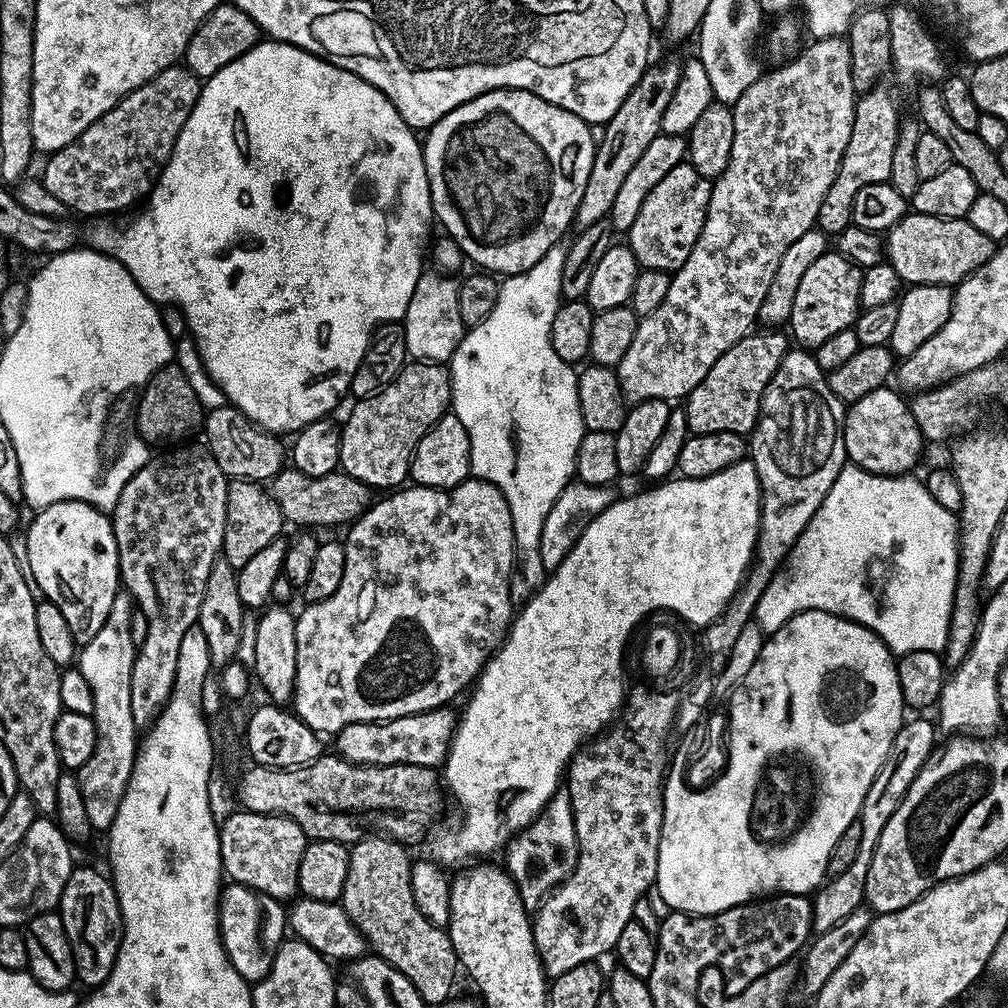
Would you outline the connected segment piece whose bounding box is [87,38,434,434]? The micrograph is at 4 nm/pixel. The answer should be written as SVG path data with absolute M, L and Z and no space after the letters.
M264 38L250 50L246 50L246 54L234 58L234 62L222 66L216 73L203 81L198 102L192 107L190 118L186 118L186 122L176 139L176 145L172 148L172 153L168 155L167 162L160 169L160 174L156 177L156 182L152 185L152 190L146 197L146 203L139 209L141 212L133 220L124 220L128 218L117 219L120 220L117 224L114 222L115 219L112 218L97 219L93 223L96 225L88 232L87 243L95 248L97 252L103 252L105 256L110 256L120 263L132 275L134 282L138 282L138 286L147 294L148 299L153 304L165 306L164 304L176 303L180 307L180 312L184 315L184 320L188 323L189 330L192 331L189 333L191 339L196 342L196 349L200 352L204 369L208 371L215 384L220 387L225 401L231 407L237 408L242 414L246 414L246 418L250 418L259 428L264 428L268 432L273 434L285 434L284 432L295 434L301 428L306 427L307 424L312 424L315 420L325 419L339 406L344 392L346 396L346 393L351 389L354 374L366 354L368 343L372 340L376 329L382 324L395 324L403 321L406 310L410 306L410 298L414 298L414 286L418 286L418 278L425 271L426 245L429 243L428 227L434 224L434 213L432 199L430 198L430 182L424 165L424 150L418 136L416 140L416 136L417 133L409 128L408 123L398 114L398 110L394 105L370 82L358 78L358 74L354 74L350 70L342 70L338 66L331 64L329 60L325 60L324 57L316 56L312 52L302 50L293 44L283 44L280 40Z

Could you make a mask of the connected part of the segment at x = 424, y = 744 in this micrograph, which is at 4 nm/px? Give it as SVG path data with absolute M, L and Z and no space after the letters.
M451 707L431 708L429 712L410 714L393 720L370 722L354 722L348 724L341 732L335 733L335 751L351 764L413 764L439 769L448 756L448 748L452 744L452 736L456 733L458 723L457 713L451 712Z

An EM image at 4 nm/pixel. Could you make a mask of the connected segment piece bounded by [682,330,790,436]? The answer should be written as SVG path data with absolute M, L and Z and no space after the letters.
M768 330L765 332L768 332L765 336L756 336L757 334L743 336L734 346L730 346L730 350L726 350L726 354L722 354L722 358L718 358L718 362L714 362L714 366L710 366L706 378L702 378L702 382L698 382L698 386L694 386L694 390L688 393L686 397L688 405L683 405L682 411L688 419L689 433L733 432L744 436L751 433L752 429L756 427L756 419L760 417L760 403L766 386L770 382L770 378L774 378L774 370L778 370L784 355L790 351L789 337L785 333L785 337L780 333L783 331Z

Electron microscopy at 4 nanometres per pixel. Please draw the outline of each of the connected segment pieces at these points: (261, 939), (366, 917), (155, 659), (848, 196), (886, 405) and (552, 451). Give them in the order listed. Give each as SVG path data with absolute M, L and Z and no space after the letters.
M229 883L221 891L220 941L234 970L238 970L244 980L255 982L266 978L274 962L274 954L285 939L286 908L281 901L241 884Z
M379 834L365 835L350 848L350 866L342 903L346 914L358 926L371 951L390 962L422 994L425 1005L439 1006L453 995L452 983L458 973L456 951L447 931L434 926L418 910L410 886L413 861L399 840Z
M193 442L175 447L162 457L153 457L149 459L143 467L139 468L134 475L131 476L130 481L123 487L121 494L119 494L118 502L115 504L115 510L111 513L110 519L112 522L112 529L115 534L115 544L118 546L119 556L119 570L121 576L121 583L125 589L133 596L133 601L144 618L147 621L146 637L141 644L137 645L136 656L134 660L134 667L131 670L130 676L130 710L133 715L134 724L138 730L146 730L151 727L153 721L160 715L164 704L172 695L172 688L174 678L176 677L178 664L178 651L182 644L182 637L186 631L195 627L199 623L202 597L205 593L206 581L210 576L210 568L214 562L219 559L223 551L225 526L226 526L226 494L228 493L228 485L230 483L229 477L218 462L214 460L214 456L207 448L205 443L192 444Z
M877 86L857 99L854 126L850 130L850 142L846 142L846 150L842 154L838 174L834 182L830 182L830 190L826 190L826 198L822 198L822 206L818 206L815 227L819 231L835 234L846 230L852 223L854 197L858 195L858 190L862 190L862 186L883 184L888 181L890 162L894 162L894 146L900 133L901 123L900 108L884 86Z
M885 386L878 390L870 390L866 398L858 398L858 402L847 405L844 414L844 455L851 463L858 465L863 472L873 472L879 476L902 476L913 471L912 467L920 460L926 441L918 430L914 416L907 399L899 396L901 393L895 387Z
M563 243L555 244L553 248L546 250L546 254L542 254L542 258L538 258L538 262L534 262L534 266L530 266L530 270L507 277L501 283L498 302L494 302L494 310L490 310L490 318L486 318L486 322L482 322L478 326L465 331L463 338L460 340L460 345L456 347L456 352L450 361L450 379L452 382L450 408L462 422L462 426L466 426L466 434L470 438L471 475L475 479L485 480L494 486L498 486L498 490L502 490L502 494L510 506L516 554L512 565L512 576L508 580L508 585L510 586L510 598L513 605L516 606L522 606L544 585L546 569L542 562L542 550L540 549L542 526L546 526L546 514L550 514L554 502L558 502L558 494L562 494L564 487L573 479L576 471L578 446L582 442L586 431L582 422L582 414L580 413L580 403L578 402L577 369L573 365L562 362L562 358L558 358L558 354L554 354L554 346L550 342L550 322L554 322L554 314L560 309L562 303L560 295L562 266L566 266L567 253L568 249Z

